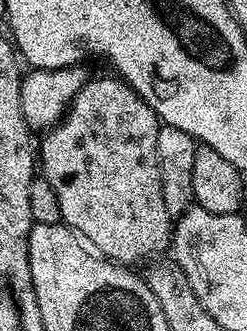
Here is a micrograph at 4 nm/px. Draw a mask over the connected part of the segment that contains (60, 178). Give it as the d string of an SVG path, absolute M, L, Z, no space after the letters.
M120 77L113 78L93 78L86 81L85 86L73 98L73 103L55 126L48 131L45 139L39 142L39 170L55 188L55 196L59 196L59 212L61 222L69 226L77 233L85 237L86 242L97 251L103 258L108 258L111 262L130 268L136 267L136 262L145 262L148 258L153 258L156 254L161 254L170 249L171 246L171 215L167 204L163 204L163 184L161 183L161 173L159 172L159 156L157 155L157 141L159 140L159 128L163 125L157 113L151 109L142 98L130 88L129 83Z

